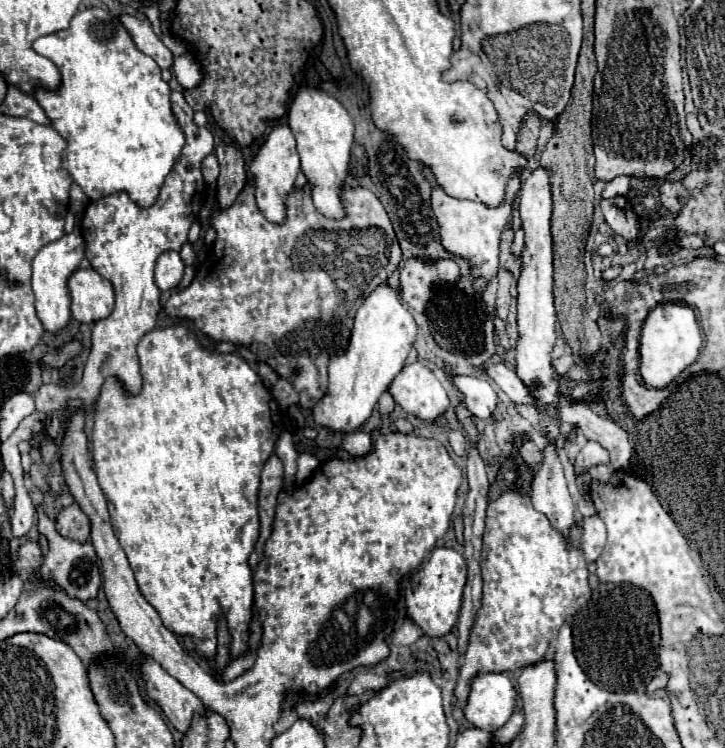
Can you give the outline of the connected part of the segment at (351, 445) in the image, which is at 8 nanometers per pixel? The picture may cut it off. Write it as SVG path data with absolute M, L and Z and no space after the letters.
M355 431L343 435L343 447L351 457L363 457L371 451L371 437L365 431Z

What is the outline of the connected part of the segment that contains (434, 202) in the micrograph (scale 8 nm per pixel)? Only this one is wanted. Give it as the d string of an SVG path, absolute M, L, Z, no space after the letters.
M511 175L511 183L507 185L507 203L501 203L499 207L483 207L483 203L475 201L461 201L445 195L439 187L433 189L431 195L431 207L439 223L439 235L441 235L441 245L451 257L461 257L467 261L471 267L471 283L473 289L483 295L489 281L497 277L499 271L499 243L501 243L501 233L511 219L511 201L515 193L519 191L519 175Z

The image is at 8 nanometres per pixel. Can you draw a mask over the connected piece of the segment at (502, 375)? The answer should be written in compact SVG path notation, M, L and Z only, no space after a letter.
M495 363L485 367L485 373L503 389L503 393L513 401L513 403L525 403L525 405L535 405L535 399L531 399L531 391L523 385L523 381L517 377L515 371L507 369L503 363Z

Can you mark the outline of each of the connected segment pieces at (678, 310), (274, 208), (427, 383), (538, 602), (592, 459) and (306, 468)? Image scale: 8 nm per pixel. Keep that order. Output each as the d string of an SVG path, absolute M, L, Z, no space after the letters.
M681 303L657 305L645 319L639 343L641 365L639 373L647 385L667 387L675 377L679 377L685 367L689 367L701 349L701 331L695 317L695 311Z
M279 125L279 127L275 127L269 133L269 137L263 143L259 155L249 165L249 171L253 173L255 199L257 199L259 209L273 223L281 223L283 221L283 215L285 215L283 199L293 189L295 179L297 179L297 173L299 173L299 155L297 155L297 147L295 147L295 137L293 137L293 133L291 133L291 129L287 125Z
M411 363L393 379L389 393L407 415L433 421L449 409L449 397L439 379L423 363Z
M505 491L489 503L487 507L487 525L483 533L483 557L481 557L481 575L483 575L483 599L481 609L475 615L469 645L461 663L463 673L459 671L459 681L455 687L455 705L465 707L471 683L475 677L485 673L501 673L501 671L517 671L527 665L541 661L549 645L555 641L561 625L573 617L591 597L591 587L587 583L587 563L583 559L583 551L575 549L569 539L561 537L545 515L539 515L531 507L531 499L527 495L519 495L515 491Z
M587 441L587 445L579 451L573 467L575 467L575 475L583 475L591 467L595 467L595 465L607 465L607 463L609 463L607 451L599 443Z
M301 453L297 459L296 483L303 485L319 467L318 460L309 453Z

